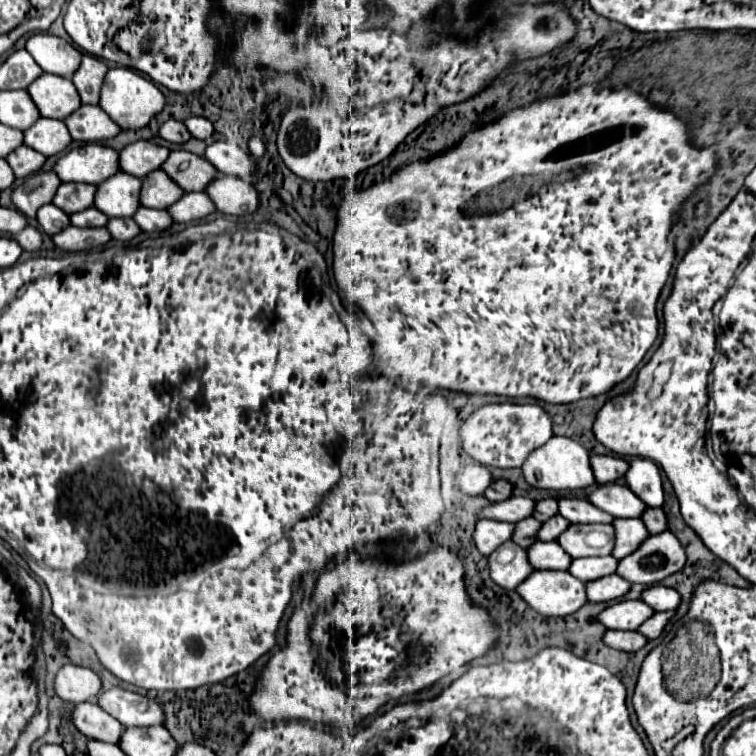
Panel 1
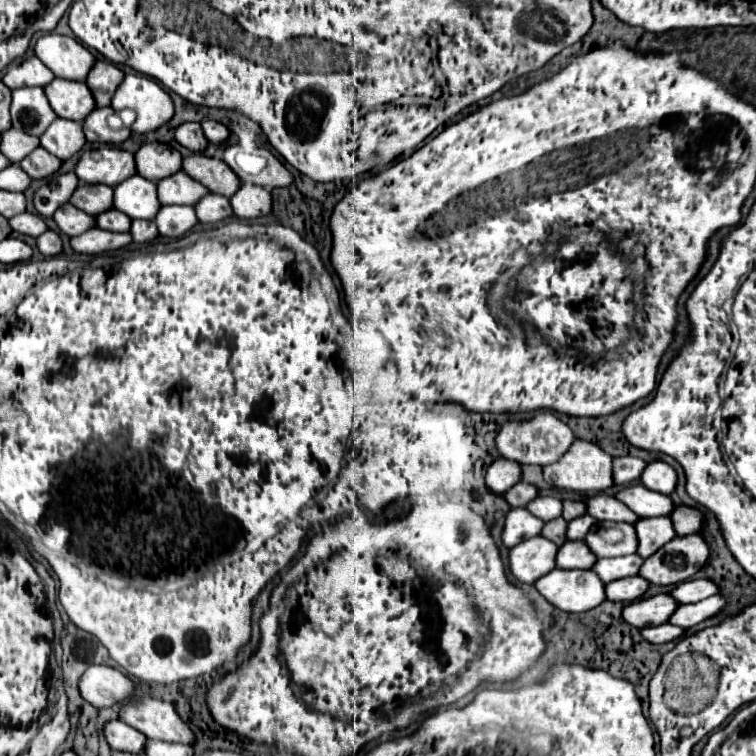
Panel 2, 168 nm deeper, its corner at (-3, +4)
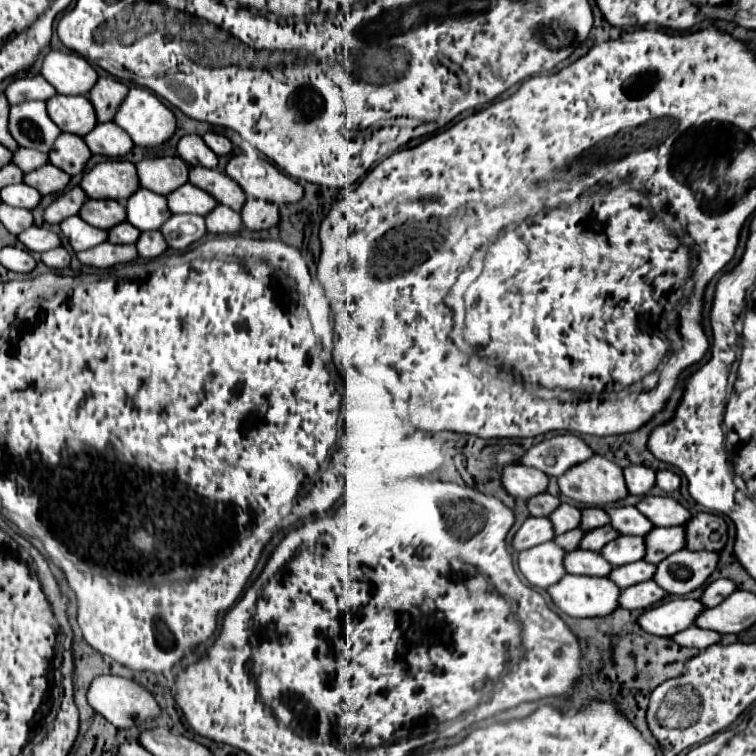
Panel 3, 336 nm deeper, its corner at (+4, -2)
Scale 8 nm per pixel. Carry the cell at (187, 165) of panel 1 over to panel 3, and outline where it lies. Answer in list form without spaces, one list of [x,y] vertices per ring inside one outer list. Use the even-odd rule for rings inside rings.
[[[193,167],[189,173],[189,181],[197,185],[199,189],[211,193],[221,205],[231,207],[233,211],[241,211],[245,205],[245,193],[229,175],[217,171],[217,169],[207,169],[207,167]]]

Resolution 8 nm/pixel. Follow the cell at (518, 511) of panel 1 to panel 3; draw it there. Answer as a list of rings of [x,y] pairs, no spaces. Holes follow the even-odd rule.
[[[563,503],[557,511],[553,511],[553,515],[549,519],[553,521],[555,533],[561,535],[565,531],[571,531],[571,529],[579,527],[579,523],[581,523],[581,509]]]

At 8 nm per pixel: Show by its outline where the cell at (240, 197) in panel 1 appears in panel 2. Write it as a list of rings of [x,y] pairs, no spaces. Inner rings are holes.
[[[242,183],[240,189],[230,197],[230,205],[232,205],[236,217],[254,219],[254,217],[262,217],[262,215],[270,213],[272,197],[260,185]]]

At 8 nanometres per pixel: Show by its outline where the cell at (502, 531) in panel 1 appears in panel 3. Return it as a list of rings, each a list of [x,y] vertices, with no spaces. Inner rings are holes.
[[[529,517],[517,531],[517,535],[513,539],[513,547],[517,551],[525,551],[535,545],[547,543],[553,537],[555,537],[555,529],[547,517]]]

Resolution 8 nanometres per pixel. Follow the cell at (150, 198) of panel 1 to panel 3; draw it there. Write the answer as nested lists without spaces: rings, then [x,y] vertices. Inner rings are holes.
[[[185,183],[177,191],[169,193],[167,201],[169,201],[169,209],[173,213],[195,213],[195,215],[203,215],[203,217],[219,205],[217,199],[213,199],[213,195],[205,193],[203,189],[191,185],[191,183]]]

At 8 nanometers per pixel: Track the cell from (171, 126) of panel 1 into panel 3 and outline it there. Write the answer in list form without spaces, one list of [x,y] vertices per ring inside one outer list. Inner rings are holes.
[[[185,135],[185,139],[181,139],[177,145],[177,153],[191,167],[201,165],[201,167],[215,169],[219,163],[217,155],[205,145],[205,141],[199,135]]]

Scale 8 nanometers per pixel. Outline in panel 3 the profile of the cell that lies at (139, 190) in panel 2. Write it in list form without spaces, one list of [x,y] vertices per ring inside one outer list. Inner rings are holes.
[[[143,187],[127,199],[125,207],[127,207],[127,221],[139,231],[157,231],[173,215],[167,207],[165,197]]]

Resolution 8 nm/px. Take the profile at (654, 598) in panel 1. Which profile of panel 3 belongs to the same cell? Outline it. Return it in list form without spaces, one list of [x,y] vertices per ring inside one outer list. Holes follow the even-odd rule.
[[[717,579],[717,581],[713,581],[711,585],[705,587],[701,601],[703,601],[707,607],[717,607],[717,605],[719,605],[723,599],[727,599],[733,591],[737,591],[737,585],[735,585],[731,579]]]

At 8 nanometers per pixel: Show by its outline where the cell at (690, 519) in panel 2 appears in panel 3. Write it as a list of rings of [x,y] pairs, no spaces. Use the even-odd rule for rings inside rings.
[[[697,513],[685,529],[689,551],[721,551],[727,543],[727,523],[721,515]]]

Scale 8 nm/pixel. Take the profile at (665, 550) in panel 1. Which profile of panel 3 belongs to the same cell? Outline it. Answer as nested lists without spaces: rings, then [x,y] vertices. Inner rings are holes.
[[[681,549],[657,565],[655,581],[673,595],[687,595],[705,585],[717,569],[719,553]]]

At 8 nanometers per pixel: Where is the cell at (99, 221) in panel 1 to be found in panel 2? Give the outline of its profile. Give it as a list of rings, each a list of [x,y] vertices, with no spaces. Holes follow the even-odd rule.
[[[108,209],[100,215],[96,215],[96,227],[106,229],[106,231],[128,231],[130,229],[132,219],[124,217],[124,213],[120,213],[118,209]]]

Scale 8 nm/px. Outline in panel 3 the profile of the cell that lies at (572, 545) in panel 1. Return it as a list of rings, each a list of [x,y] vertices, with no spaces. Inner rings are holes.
[[[621,535],[621,539],[615,539],[613,545],[605,547],[605,551],[601,551],[601,555],[605,559],[609,559],[609,563],[613,563],[615,567],[639,561],[645,557],[645,539]]]

